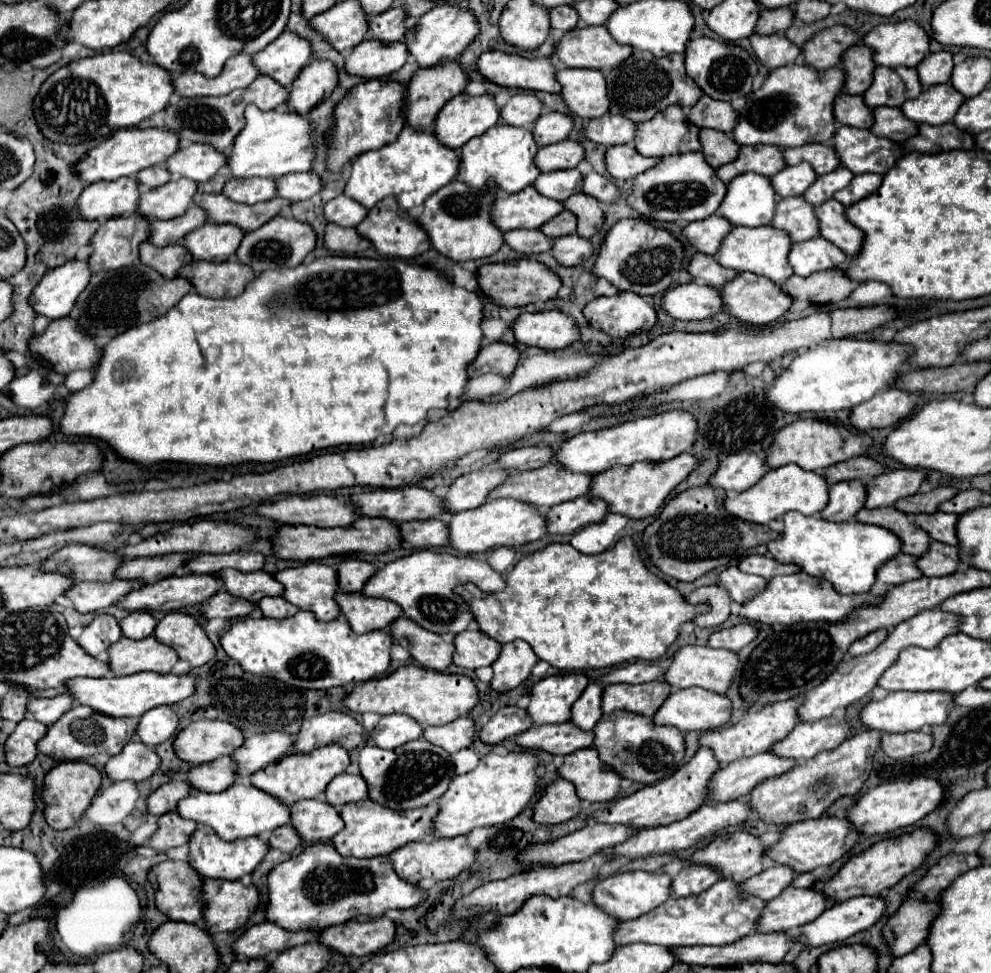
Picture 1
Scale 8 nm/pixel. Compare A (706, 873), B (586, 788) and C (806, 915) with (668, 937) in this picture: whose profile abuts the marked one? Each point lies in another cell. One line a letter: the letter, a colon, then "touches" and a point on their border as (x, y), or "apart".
A: touches (696, 894)
B: apart
C: touches (761, 916)

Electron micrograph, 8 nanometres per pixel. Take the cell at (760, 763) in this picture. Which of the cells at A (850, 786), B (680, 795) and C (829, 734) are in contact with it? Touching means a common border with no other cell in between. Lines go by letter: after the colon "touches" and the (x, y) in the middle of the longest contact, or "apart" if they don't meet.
A: touches (769, 777)
B: touches (707, 783)
C: touches (782, 757)

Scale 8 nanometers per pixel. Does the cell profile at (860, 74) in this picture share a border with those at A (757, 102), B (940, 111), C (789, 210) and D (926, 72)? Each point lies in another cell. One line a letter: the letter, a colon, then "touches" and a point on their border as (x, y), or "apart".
A: touches (845, 77)
B: apart
C: apart
D: apart

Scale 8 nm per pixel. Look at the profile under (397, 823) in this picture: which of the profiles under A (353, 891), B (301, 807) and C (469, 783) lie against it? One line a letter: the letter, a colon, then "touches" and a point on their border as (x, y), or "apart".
A: touches (355, 856)
B: touches (341, 829)
C: touches (432, 820)

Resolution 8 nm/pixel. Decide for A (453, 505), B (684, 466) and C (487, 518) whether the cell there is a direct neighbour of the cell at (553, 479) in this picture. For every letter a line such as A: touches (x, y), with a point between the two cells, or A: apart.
A: touches (497, 485)
B: touches (588, 484)
C: touches (516, 500)

